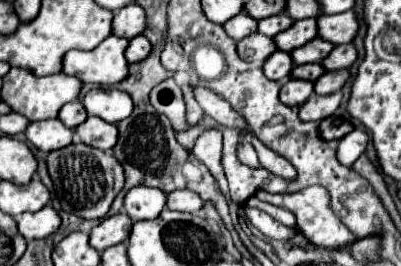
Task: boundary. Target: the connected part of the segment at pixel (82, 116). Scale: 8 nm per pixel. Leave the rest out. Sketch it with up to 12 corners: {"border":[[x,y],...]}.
{"border":[[80,100],[64,104],[58,118],[68,128],[86,120]]}

